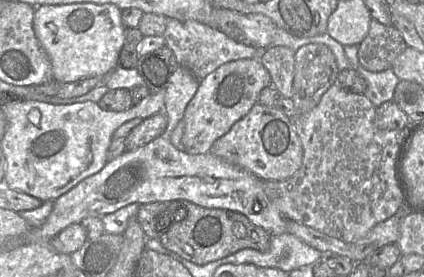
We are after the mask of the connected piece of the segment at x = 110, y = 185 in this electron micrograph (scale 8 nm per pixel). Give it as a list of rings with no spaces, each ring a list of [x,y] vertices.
[[[178,66],[165,88],[163,113],[167,118],[164,132],[132,151],[125,151],[108,161],[96,174],[91,175],[53,201],[53,209],[39,227],[30,227],[24,237],[29,243],[50,243],[63,229],[89,216],[102,217],[132,203],[188,201],[209,209],[225,209],[245,215],[253,224],[262,227],[272,237],[287,233],[288,221],[270,202],[264,181],[247,170],[239,168],[210,152],[191,155],[175,148],[170,135],[183,120],[187,104],[199,85],[189,70]]]

